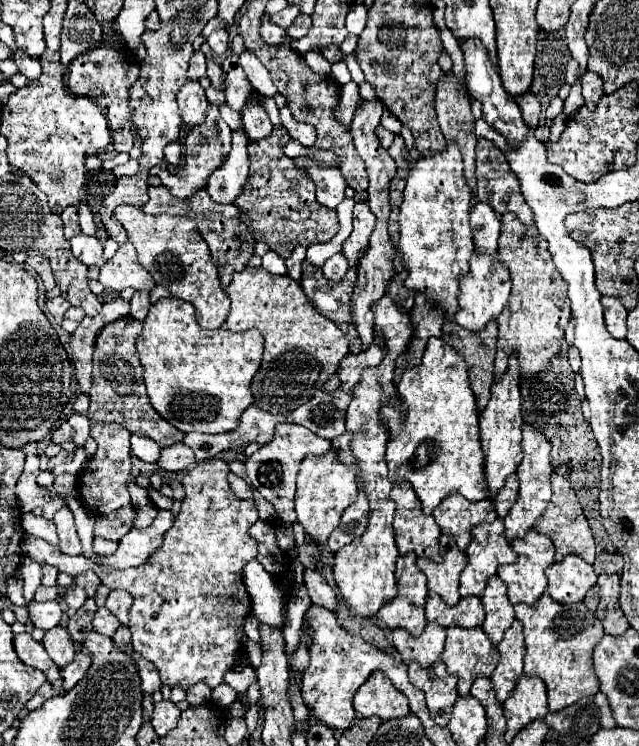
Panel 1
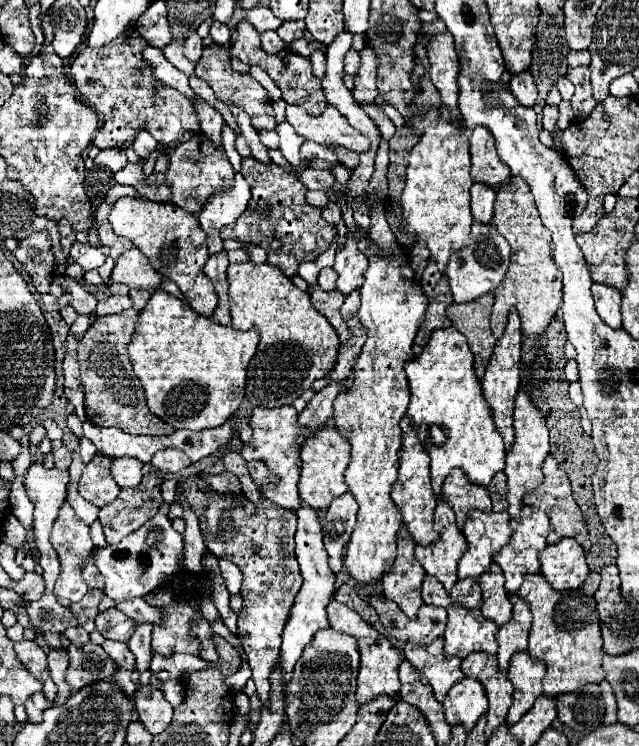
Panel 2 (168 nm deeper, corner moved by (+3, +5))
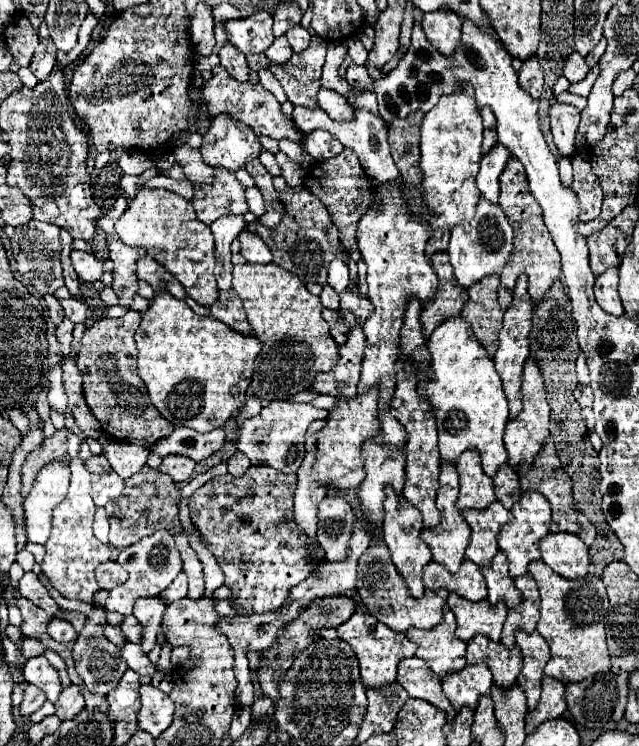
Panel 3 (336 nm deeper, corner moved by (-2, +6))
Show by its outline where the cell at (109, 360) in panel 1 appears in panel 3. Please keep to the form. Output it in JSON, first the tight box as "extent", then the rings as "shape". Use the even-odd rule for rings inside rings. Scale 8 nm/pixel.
{"extent":[77,310,173,448],"shape":[[[129,310],[121,318],[93,322],[83,334],[77,368],[83,376],[85,402],[99,420],[103,432],[113,440],[123,440],[149,448],[157,440],[169,436],[173,432],[173,424],[169,424],[169,420],[165,420],[157,412],[157,408],[153,408],[147,388],[139,380],[137,348],[133,338],[139,322],[141,314],[133,310]]]}

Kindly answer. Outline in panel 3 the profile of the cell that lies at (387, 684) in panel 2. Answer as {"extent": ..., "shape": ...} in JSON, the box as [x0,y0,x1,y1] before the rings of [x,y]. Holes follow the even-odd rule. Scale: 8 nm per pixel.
{"extent":[337,610,417,688],"shape":[[[357,610],[345,624],[341,624],[337,628],[337,634],[341,640],[345,640],[353,648],[365,688],[379,688],[379,686],[395,682],[399,660],[415,656],[415,650],[417,650],[417,644],[407,640],[405,634],[393,632],[391,628],[381,624],[377,618],[361,612],[361,610]]]}

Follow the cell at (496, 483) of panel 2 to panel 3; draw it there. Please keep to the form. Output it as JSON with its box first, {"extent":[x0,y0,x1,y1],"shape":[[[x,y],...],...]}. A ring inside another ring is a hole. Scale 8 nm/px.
{"extent":[493,464,521,508],"shape":[[[503,464],[497,474],[493,476],[495,482],[495,496],[497,500],[505,506],[505,508],[513,508],[513,504],[519,500],[521,496],[521,488],[519,488],[519,480],[517,480],[517,472],[509,466]]]}

